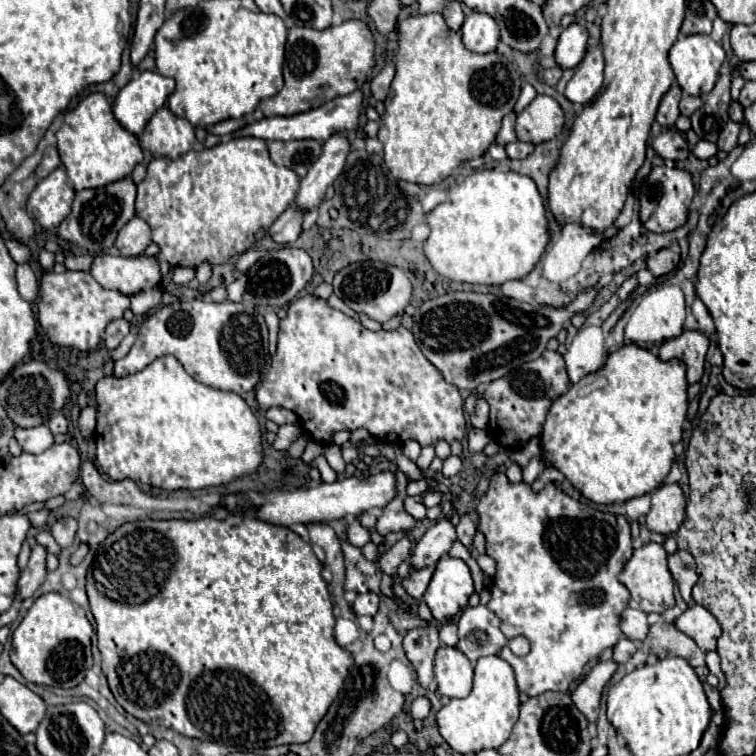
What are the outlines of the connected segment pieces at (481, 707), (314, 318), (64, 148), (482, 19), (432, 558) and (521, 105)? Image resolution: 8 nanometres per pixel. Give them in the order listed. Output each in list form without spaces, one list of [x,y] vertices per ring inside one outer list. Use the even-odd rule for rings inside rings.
[[[500,656],[480,658],[474,668],[474,688],[466,698],[452,698],[436,712],[436,724],[442,738],[460,754],[478,754],[486,748],[500,748],[518,722],[518,688],[514,672]]]
[[[306,294],[296,296],[288,304],[286,318],[280,320],[278,330],[278,350],[272,358],[270,372],[262,378],[256,388],[256,400],[262,410],[272,406],[288,408],[298,418],[302,428],[312,440],[320,444],[330,444],[332,436],[340,430],[366,428],[374,438],[390,440],[400,444],[406,440],[416,440],[420,446],[436,444],[440,438],[446,442],[466,436],[464,400],[456,386],[448,384],[442,374],[424,358],[410,330],[400,326],[398,330],[366,330],[362,324],[352,320],[340,310],[328,306],[326,300]]]
[[[100,92],[86,96],[74,110],[66,112],[56,138],[62,166],[74,190],[102,188],[110,182],[122,180],[130,176],[134,166],[144,158],[136,136],[120,126],[108,98]]]
[[[472,12],[462,24],[462,42],[472,52],[494,52],[500,42],[500,26],[484,12]]]
[[[440,518],[436,524],[420,538],[412,556],[410,556],[410,570],[420,570],[426,566],[434,566],[444,552],[450,550],[452,542],[456,540],[456,530],[450,520]]]
[[[525,83],[514,106],[514,112],[516,114],[522,112],[522,110],[524,110],[524,108],[526,108],[528,104],[530,104],[530,102],[535,98],[536,95],[537,93],[535,88],[531,84]]]

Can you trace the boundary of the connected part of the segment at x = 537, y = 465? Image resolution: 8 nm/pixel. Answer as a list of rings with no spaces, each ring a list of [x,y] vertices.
[[[541,456],[533,457],[528,465],[522,470],[522,480],[531,485],[543,472],[544,468],[545,466]]]

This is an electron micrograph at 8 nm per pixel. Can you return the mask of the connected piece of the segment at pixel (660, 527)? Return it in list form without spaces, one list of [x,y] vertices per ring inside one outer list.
[[[662,484],[652,492],[652,508],[646,526],[652,532],[672,534],[686,518],[686,498],[678,484]]]

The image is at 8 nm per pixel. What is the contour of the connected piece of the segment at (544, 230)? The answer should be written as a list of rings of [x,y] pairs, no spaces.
[[[506,158],[503,161],[497,162],[496,166],[492,169],[482,169],[476,170],[474,174],[470,174],[470,176],[466,176],[460,184],[456,184],[456,186],[452,186],[450,190],[448,190],[448,196],[446,196],[446,202],[442,202],[442,204],[438,204],[428,216],[426,216],[426,222],[428,222],[428,226],[430,226],[430,236],[428,236],[428,240],[424,242],[424,254],[426,254],[426,258],[430,260],[430,264],[432,264],[432,268],[438,272],[438,274],[442,274],[444,278],[448,278],[448,280],[452,280],[452,282],[468,282],[468,284],[490,284],[490,286],[500,286],[502,282],[506,282],[506,280],[520,280],[522,276],[526,276],[532,268],[534,268],[534,264],[540,260],[540,256],[542,256],[542,252],[544,252],[544,248],[546,248],[546,242],[548,242],[548,220],[546,220],[546,210],[544,210],[544,202],[542,202],[542,196],[538,194],[538,188],[536,188],[536,184],[534,184],[534,180],[532,178],[528,178],[528,176],[523,174],[518,174],[518,172],[514,172],[510,170],[510,160],[519,160],[519,159],[509,159]]]

